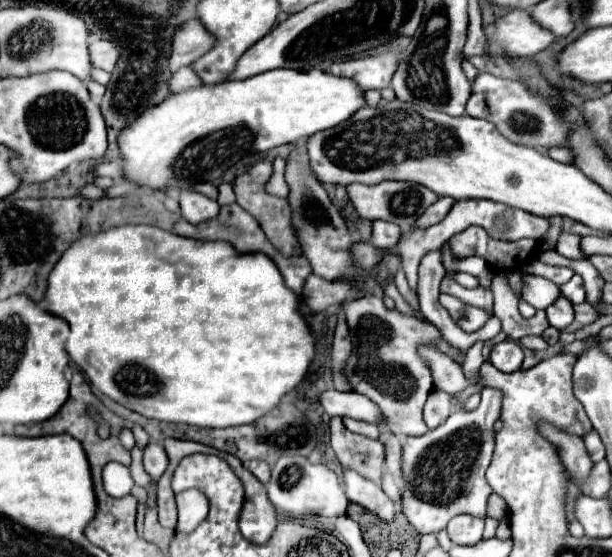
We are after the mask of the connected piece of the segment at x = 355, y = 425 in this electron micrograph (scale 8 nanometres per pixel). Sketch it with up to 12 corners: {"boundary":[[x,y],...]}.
{"boundary":[[343,419],[343,425],[369,439],[379,437],[375,425],[355,419]]}

